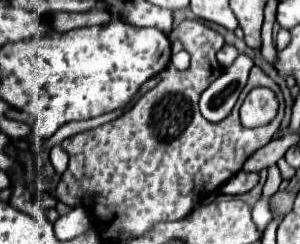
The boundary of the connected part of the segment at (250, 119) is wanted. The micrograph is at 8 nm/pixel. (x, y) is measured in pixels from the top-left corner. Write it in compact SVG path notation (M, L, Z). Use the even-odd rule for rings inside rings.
M254 88L246 96L240 108L240 118L244 126L256 128L268 124L276 116L276 110L278 110L278 100L274 92L268 88Z

